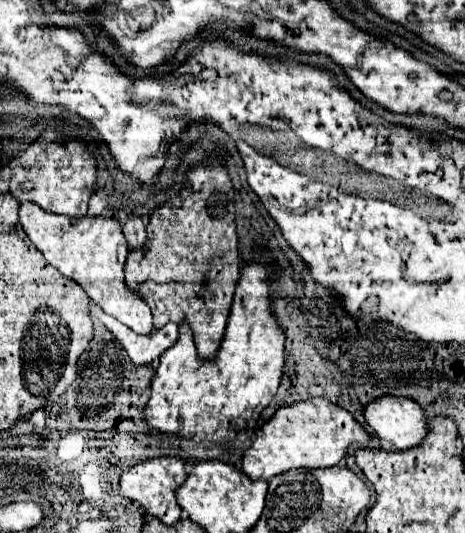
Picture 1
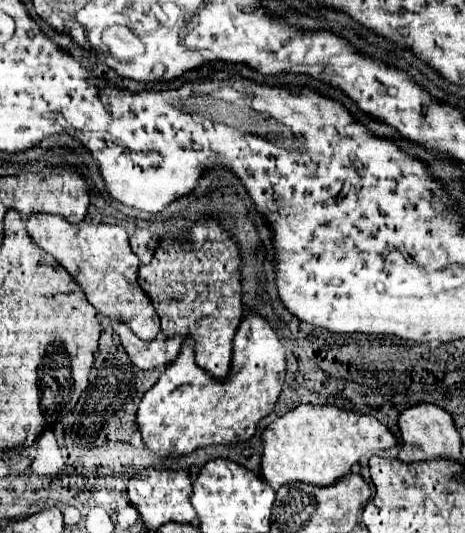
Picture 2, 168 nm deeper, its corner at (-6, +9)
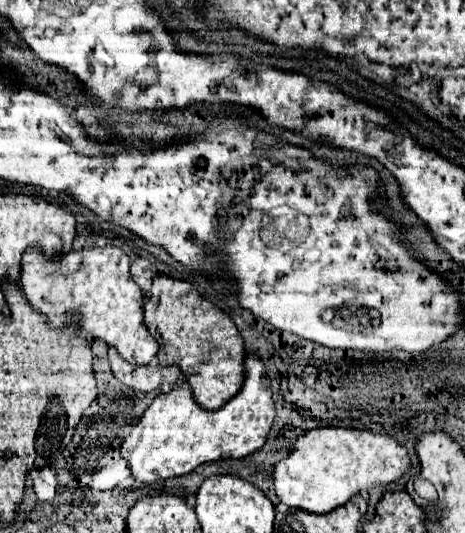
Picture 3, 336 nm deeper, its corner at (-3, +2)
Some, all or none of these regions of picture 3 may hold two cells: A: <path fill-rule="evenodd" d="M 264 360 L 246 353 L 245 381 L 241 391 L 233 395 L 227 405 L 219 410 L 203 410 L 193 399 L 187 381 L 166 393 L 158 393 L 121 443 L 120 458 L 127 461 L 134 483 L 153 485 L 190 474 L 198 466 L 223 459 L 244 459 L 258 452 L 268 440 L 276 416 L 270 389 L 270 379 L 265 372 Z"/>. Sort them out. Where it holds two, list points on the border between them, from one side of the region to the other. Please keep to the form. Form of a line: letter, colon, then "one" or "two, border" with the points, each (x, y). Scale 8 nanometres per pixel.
A: one

